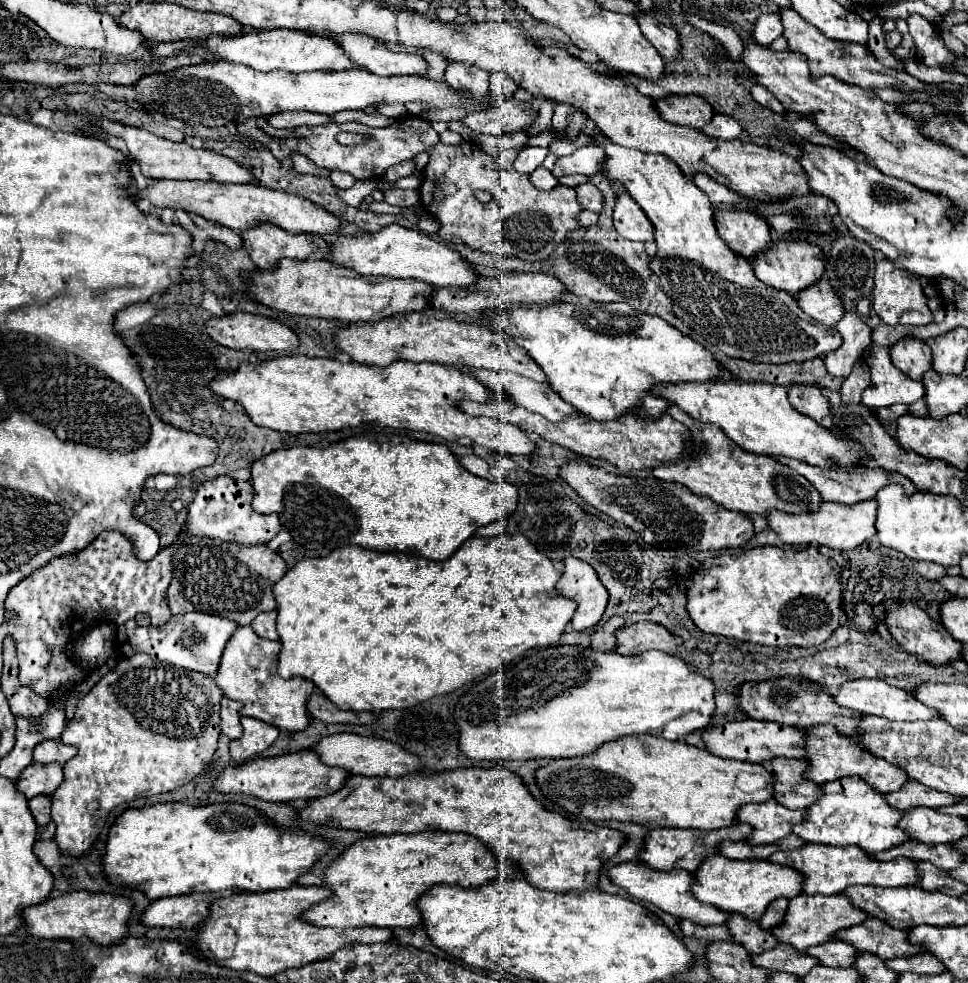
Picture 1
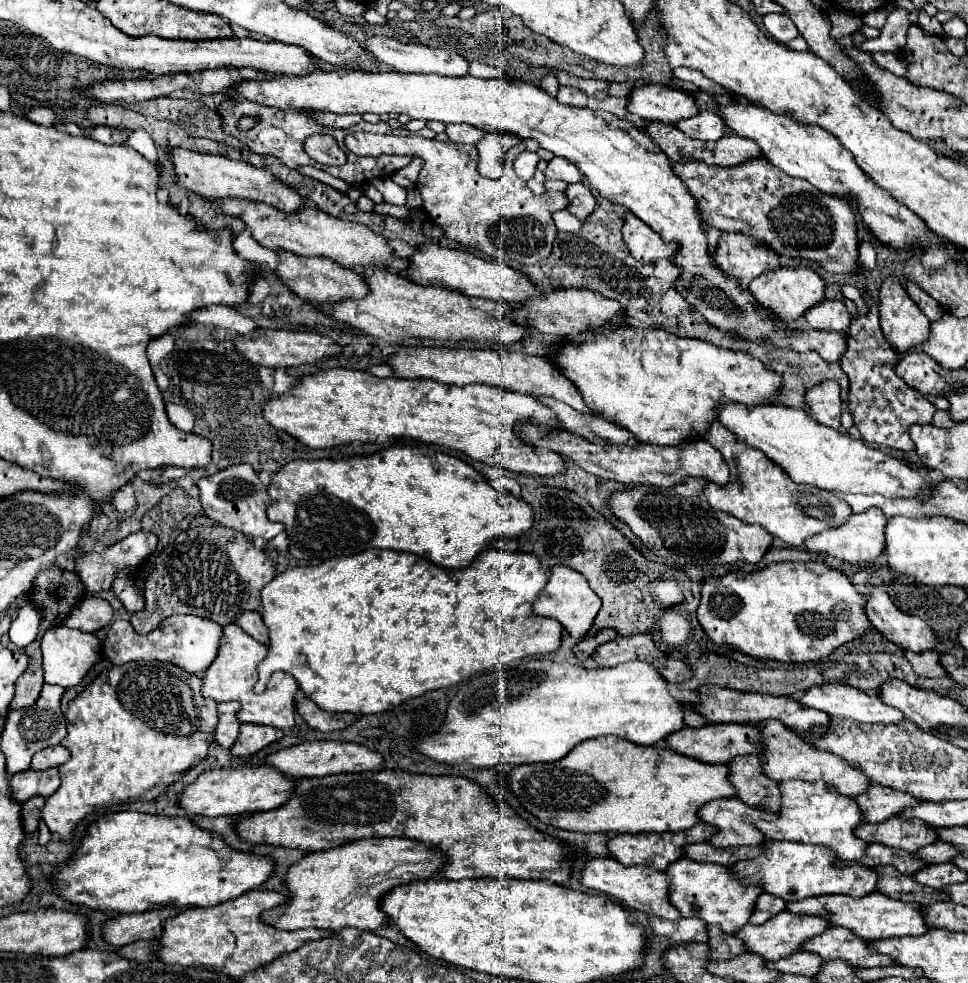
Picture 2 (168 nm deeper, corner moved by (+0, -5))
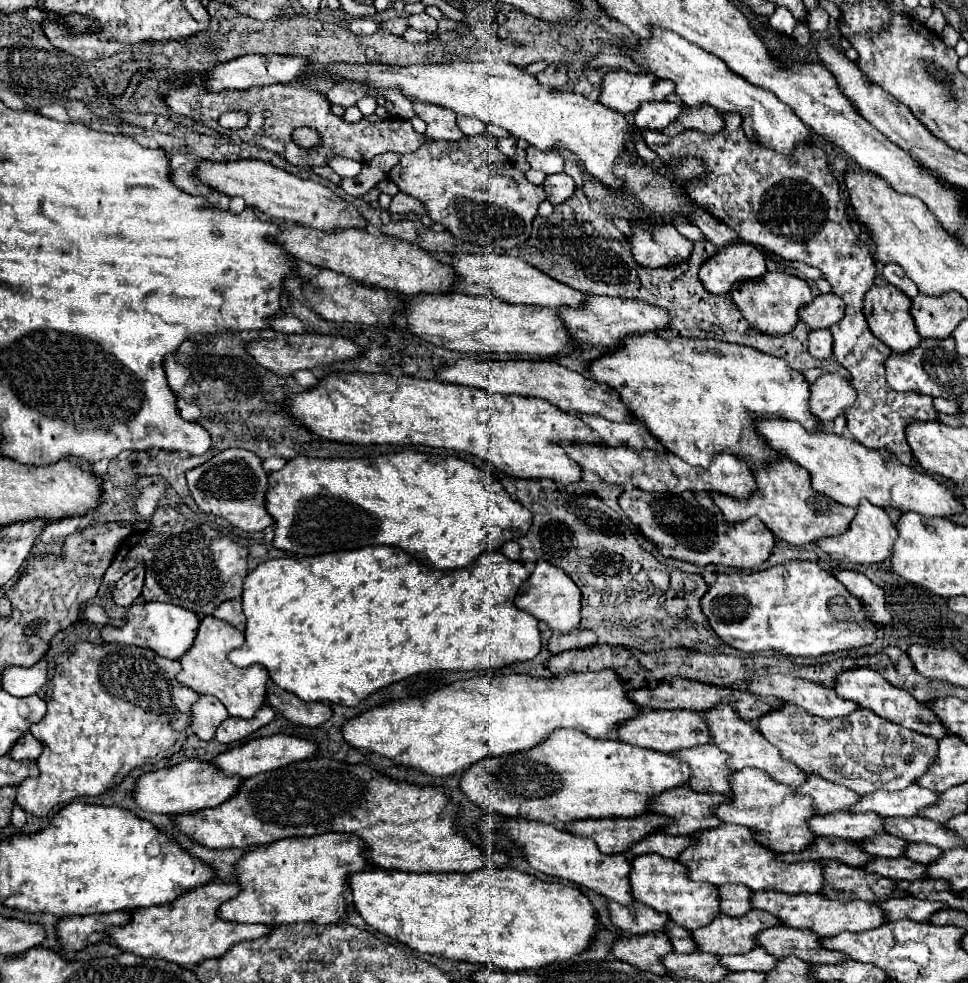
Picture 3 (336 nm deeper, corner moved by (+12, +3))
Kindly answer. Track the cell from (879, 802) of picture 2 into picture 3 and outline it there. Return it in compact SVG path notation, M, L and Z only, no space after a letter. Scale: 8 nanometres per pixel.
M810 776L808 784L798 786L796 792L812 796L816 804L818 814L828 814L828 812L850 812L850 808L860 802L860 794L844 788L842 784L824 780L822 776Z

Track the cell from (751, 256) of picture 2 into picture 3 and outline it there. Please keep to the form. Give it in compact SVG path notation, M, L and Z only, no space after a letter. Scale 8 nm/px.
M732 242L716 248L716 254L712 254L702 266L700 266L700 280L708 288L708 292L714 294L726 294L734 284L740 284L744 280L754 280L760 278L766 272L766 258L764 252L754 250L752 246L744 242Z

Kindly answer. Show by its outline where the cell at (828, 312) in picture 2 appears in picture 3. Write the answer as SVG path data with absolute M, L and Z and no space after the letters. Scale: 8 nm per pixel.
M820 294L800 308L800 318L810 330L830 328L844 316L844 302L836 294Z

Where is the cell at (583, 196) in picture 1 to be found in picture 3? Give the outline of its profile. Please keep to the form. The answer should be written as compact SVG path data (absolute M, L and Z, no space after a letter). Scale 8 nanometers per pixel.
M552 174L544 180L544 190L546 190L548 202L552 206L558 206L566 202L568 198L572 198L576 190L576 182L568 174Z

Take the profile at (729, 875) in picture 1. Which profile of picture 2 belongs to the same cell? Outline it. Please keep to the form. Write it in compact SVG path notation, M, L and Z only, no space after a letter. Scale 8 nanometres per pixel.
M680 858L676 860L676 864L668 866L666 876L670 880L668 900L676 910L680 910L684 918L696 916L706 924L720 926L720 930L726 934L736 932L740 926L748 922L748 918L752 916L756 898L762 894L762 888L758 886L744 886L736 882L736 876L726 866L720 866L720 864L706 864L706 862Z

